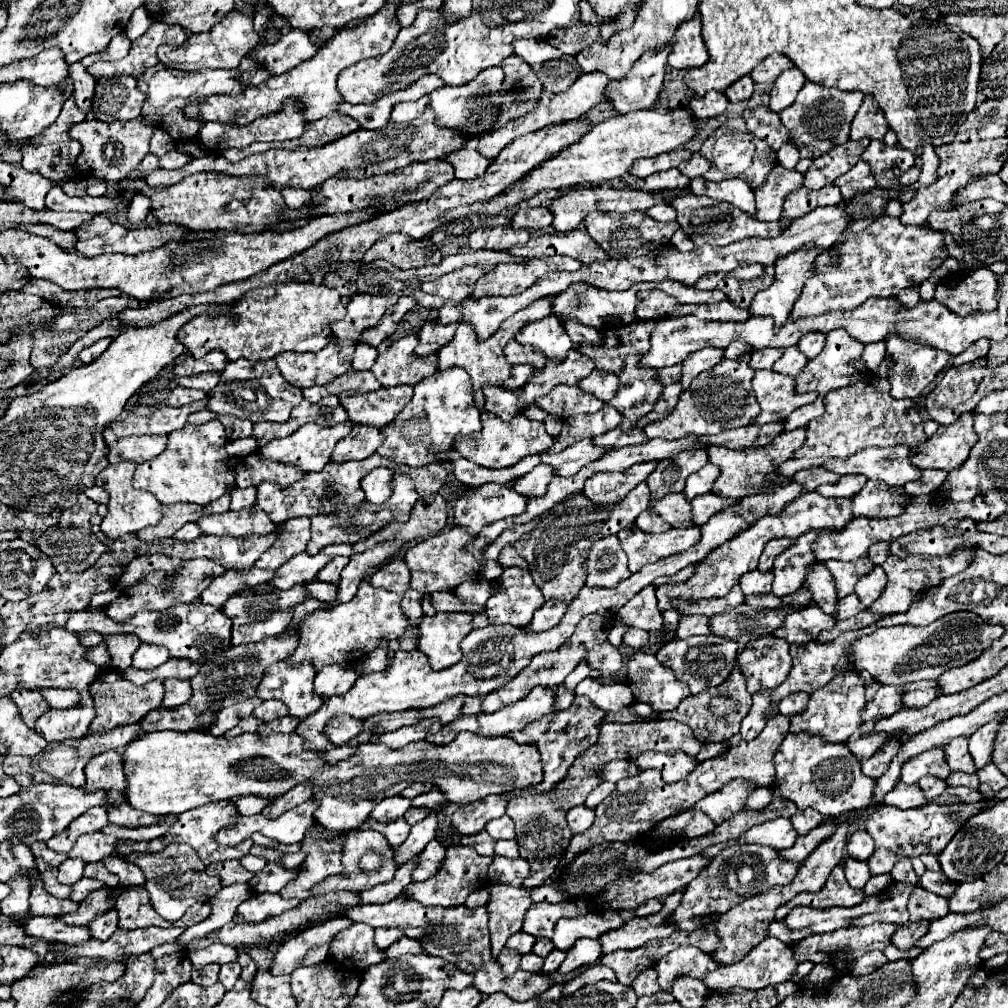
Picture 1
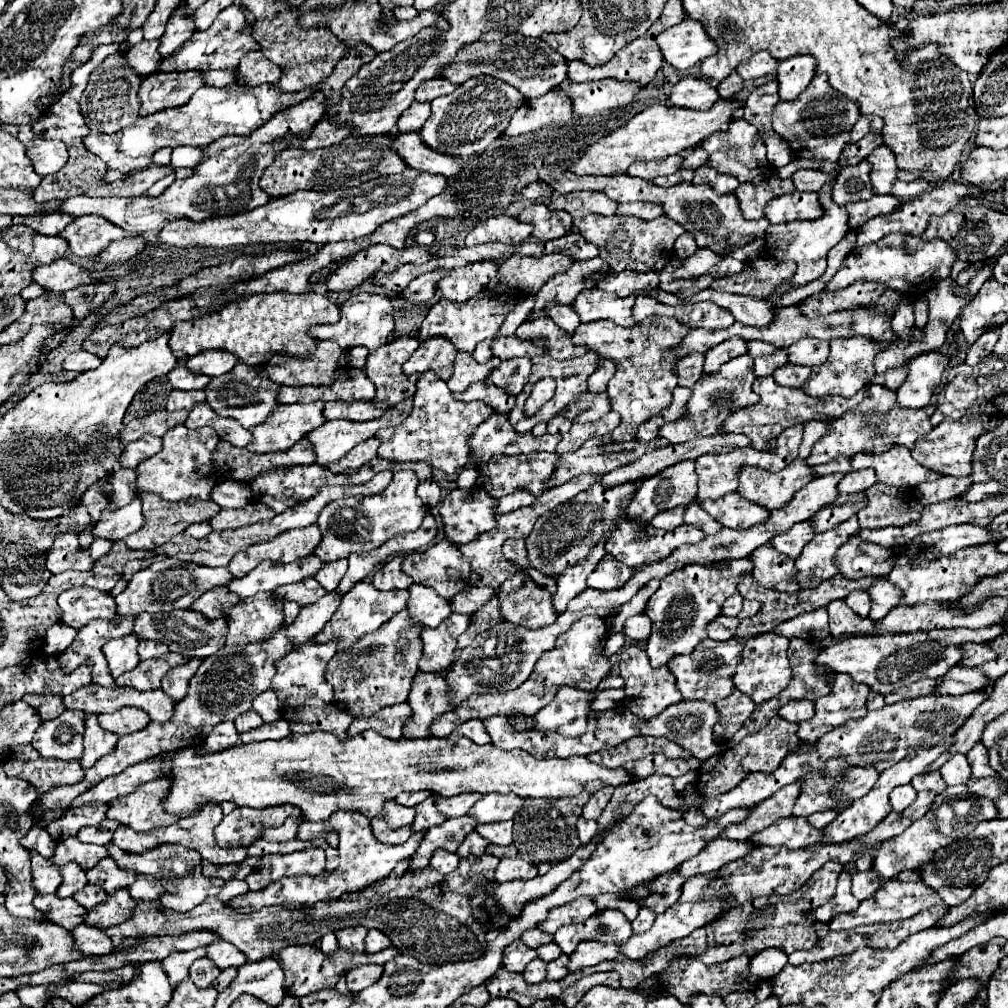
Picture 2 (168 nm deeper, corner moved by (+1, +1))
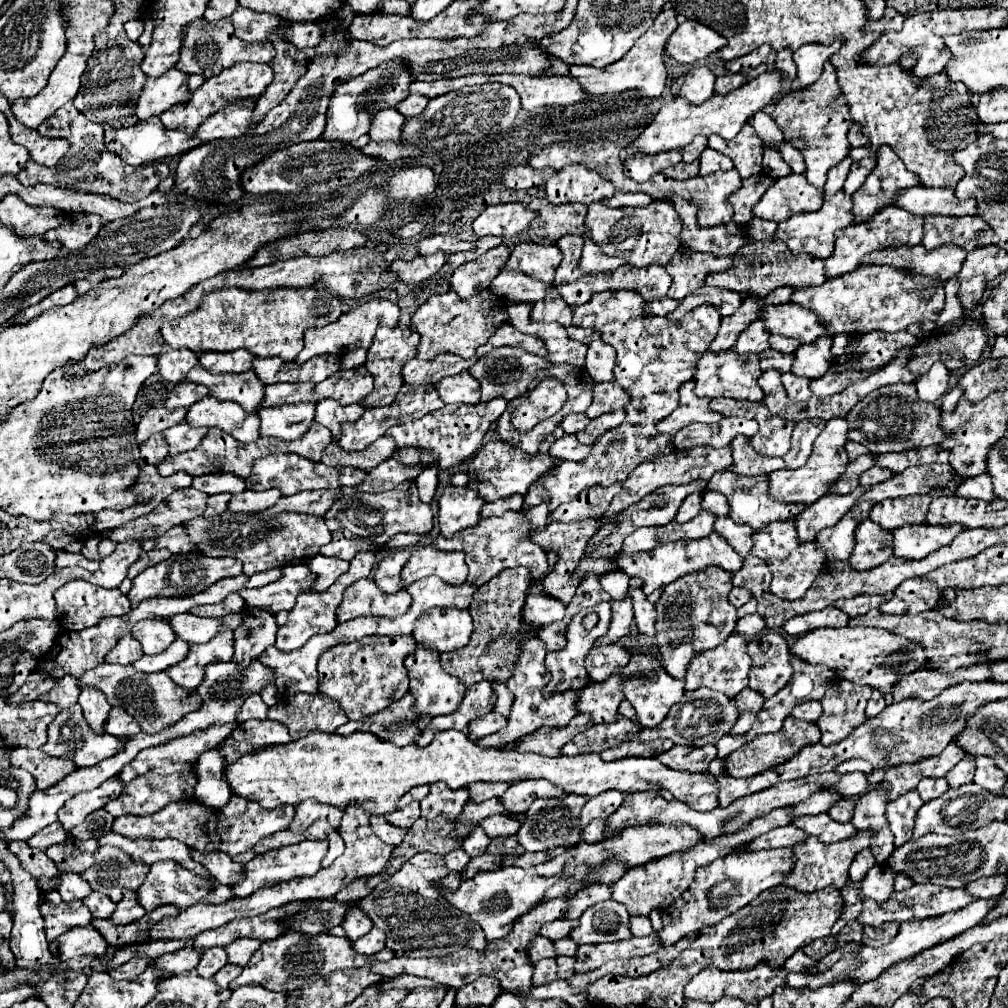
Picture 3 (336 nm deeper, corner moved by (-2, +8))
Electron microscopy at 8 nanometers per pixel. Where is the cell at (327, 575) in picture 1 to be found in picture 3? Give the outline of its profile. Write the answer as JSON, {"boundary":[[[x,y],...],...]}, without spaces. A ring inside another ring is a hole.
{"boundary":[[[317,554],[311,562],[309,562],[309,570],[313,574],[317,574],[317,582],[315,582],[315,590],[323,592],[327,590],[341,574],[345,574],[349,570],[349,562],[347,560],[337,560],[337,558],[327,558]]]}

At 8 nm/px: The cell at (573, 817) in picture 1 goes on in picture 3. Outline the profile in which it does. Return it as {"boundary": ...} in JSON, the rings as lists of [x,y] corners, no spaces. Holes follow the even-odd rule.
{"boundary":[[[591,820],[591,824],[583,828],[583,840],[587,844],[603,840],[603,820]]]}

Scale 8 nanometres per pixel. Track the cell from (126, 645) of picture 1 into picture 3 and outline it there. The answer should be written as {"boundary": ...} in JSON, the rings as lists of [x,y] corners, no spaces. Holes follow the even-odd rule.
{"boundary":[[[127,634],[107,654],[107,662],[109,664],[123,664],[125,666],[125,664],[131,664],[131,662],[139,660],[141,656],[143,656],[143,650],[139,648],[139,642],[131,634]]]}

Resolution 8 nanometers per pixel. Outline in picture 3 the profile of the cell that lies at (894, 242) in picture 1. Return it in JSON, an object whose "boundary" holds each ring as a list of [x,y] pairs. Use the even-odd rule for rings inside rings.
{"boundary":[[[923,244],[907,246],[891,246],[891,248],[879,248],[875,252],[869,252],[863,260],[863,264],[887,264],[893,268],[907,270],[911,276],[931,276],[941,278],[943,282],[957,276],[959,268],[965,260],[967,252],[963,248],[947,244],[939,246],[935,250],[927,250]]]}

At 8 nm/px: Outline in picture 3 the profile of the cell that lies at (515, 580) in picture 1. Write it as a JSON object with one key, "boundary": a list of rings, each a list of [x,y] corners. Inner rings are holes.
{"boundary":[[[531,582],[523,610],[521,610],[523,626],[541,628],[541,626],[547,626],[551,622],[563,620],[563,616],[565,616],[565,604],[547,596],[539,582]]]}

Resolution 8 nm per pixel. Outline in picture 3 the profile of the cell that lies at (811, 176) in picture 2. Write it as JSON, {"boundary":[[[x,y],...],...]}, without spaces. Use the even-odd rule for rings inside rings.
{"boundary":[[[785,142],[777,150],[781,152],[781,156],[785,158],[785,162],[791,166],[791,170],[795,174],[803,174],[805,172],[805,160],[803,160],[803,156],[801,156],[801,152],[797,148],[793,148],[789,142]]]}

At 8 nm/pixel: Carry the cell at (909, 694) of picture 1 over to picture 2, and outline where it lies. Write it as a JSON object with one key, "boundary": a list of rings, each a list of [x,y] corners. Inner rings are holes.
{"boundary":[[[956,665],[948,671],[948,675],[944,675],[944,681],[936,691],[942,695],[966,695],[966,693],[982,691],[990,685],[992,685],[990,679],[978,667],[968,669],[968,667]]]}

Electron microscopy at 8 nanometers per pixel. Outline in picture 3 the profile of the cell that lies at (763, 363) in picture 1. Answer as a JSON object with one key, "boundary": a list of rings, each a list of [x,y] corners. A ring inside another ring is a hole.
{"boundary":[[[765,350],[759,354],[759,360],[761,360],[761,370],[769,370],[769,368],[775,368],[779,372],[787,372],[793,364],[793,354],[783,354],[783,352],[777,352],[777,350]]]}

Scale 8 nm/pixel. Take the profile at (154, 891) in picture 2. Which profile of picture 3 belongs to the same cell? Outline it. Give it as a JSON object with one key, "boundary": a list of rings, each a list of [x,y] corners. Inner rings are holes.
{"boundary":[[[173,860],[155,862],[139,886],[139,904],[151,912],[161,904],[175,904],[179,908],[189,908],[203,902],[209,892],[209,882],[187,872]]]}

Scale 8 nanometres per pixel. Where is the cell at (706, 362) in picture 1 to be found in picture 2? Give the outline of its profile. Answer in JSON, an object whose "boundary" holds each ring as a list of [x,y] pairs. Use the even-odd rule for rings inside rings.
{"boundary":[[[728,339],[728,341],[724,341],[724,343],[720,343],[708,351],[706,361],[704,361],[704,371],[714,373],[728,359],[734,359],[734,357],[740,357],[746,353],[748,353],[748,347],[746,347],[744,339]]]}

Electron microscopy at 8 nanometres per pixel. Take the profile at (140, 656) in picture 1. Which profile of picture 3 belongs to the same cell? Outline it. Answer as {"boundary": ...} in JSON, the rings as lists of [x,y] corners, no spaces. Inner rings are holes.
{"boundary":[[[139,620],[131,634],[141,642],[145,654],[159,654],[175,640],[167,620]]]}

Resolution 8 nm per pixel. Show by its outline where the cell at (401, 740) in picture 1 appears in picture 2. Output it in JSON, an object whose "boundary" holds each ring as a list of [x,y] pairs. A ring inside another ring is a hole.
{"boundary":[[[422,671],[412,679],[408,701],[412,705],[412,717],[402,727],[402,735],[408,739],[430,737],[428,727],[432,719],[454,709],[454,703],[448,697],[446,679],[442,675],[424,675]]]}

